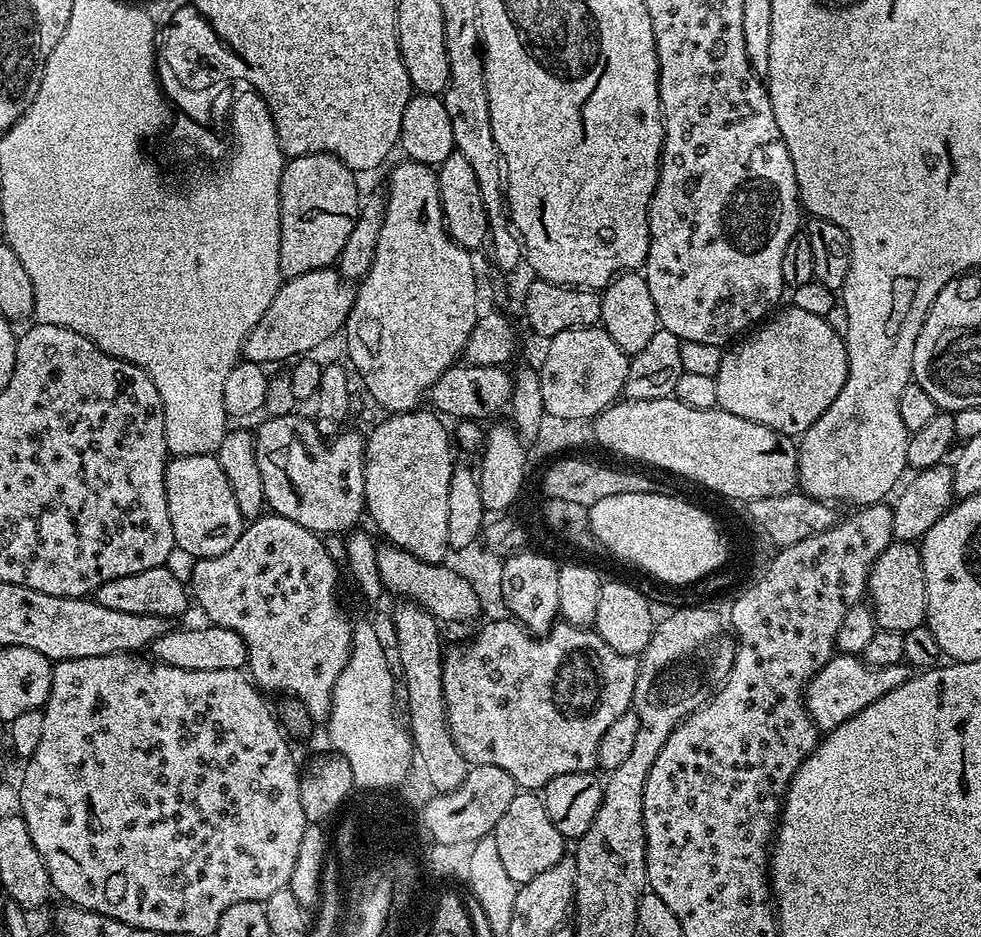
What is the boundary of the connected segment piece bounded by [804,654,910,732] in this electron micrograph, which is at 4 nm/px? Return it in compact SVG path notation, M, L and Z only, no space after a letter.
M836 654L804 685L804 704L817 729L829 732L852 718L854 714L866 710L870 702L878 702L882 694L890 694L890 690L902 686L909 675L910 669L903 662L885 668L872 668L865 664L859 655Z

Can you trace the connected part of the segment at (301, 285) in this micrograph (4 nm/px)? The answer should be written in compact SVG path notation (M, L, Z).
M335 267L310 270L301 276L293 276L281 283L274 294L274 302L258 318L258 322L244 339L242 356L249 364L269 366L275 360L303 357L311 348L324 344L339 333L352 309L356 297L353 285Z

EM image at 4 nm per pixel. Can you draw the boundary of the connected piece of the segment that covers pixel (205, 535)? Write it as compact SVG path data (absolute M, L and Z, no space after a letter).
M215 455L210 456L172 456L164 466L166 482L166 506L170 510L170 526L174 526L176 548L179 551L197 558L207 558L226 554L234 542L243 534L246 521L238 510L238 502L234 502L234 490L230 490L230 482L226 474L222 474L222 466Z

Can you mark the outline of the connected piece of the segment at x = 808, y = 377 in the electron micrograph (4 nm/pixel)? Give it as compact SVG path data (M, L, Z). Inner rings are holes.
M791 306L785 308L785 312L777 311L771 319L761 323L751 335L744 338L749 340L741 339L733 343L723 353L715 377L719 407L730 414L738 414L738 418L758 422L784 436L796 438L814 426L830 402L838 398L838 390L842 390L848 377L848 352L844 349L843 339L828 325L825 317L806 314L806 310Z

